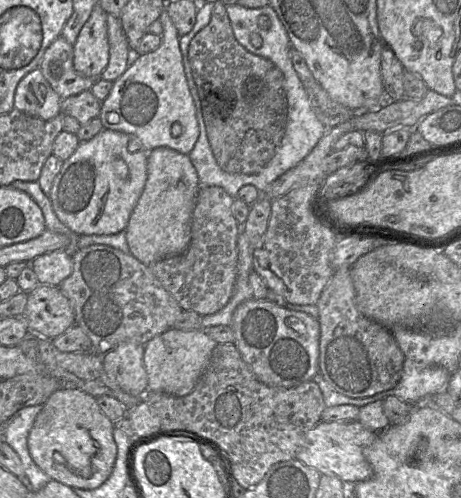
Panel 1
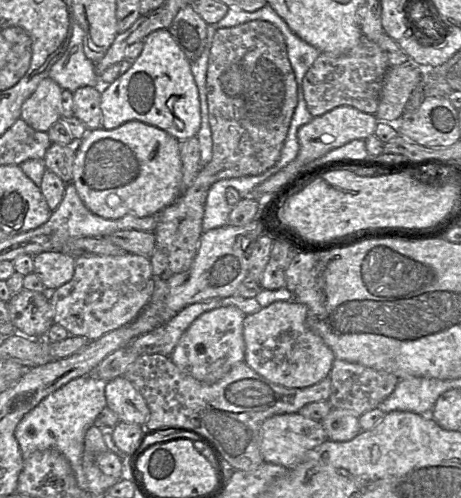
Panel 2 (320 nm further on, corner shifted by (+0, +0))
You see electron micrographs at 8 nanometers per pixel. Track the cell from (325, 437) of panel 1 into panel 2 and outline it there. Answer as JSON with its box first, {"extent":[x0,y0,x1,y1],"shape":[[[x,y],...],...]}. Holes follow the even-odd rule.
{"extent":[260,413,328,468],"shape":[[[299,413],[275,415],[261,426],[260,451],[266,463],[294,468],[305,458],[306,454],[328,440],[326,431],[320,421],[315,421]]]}

